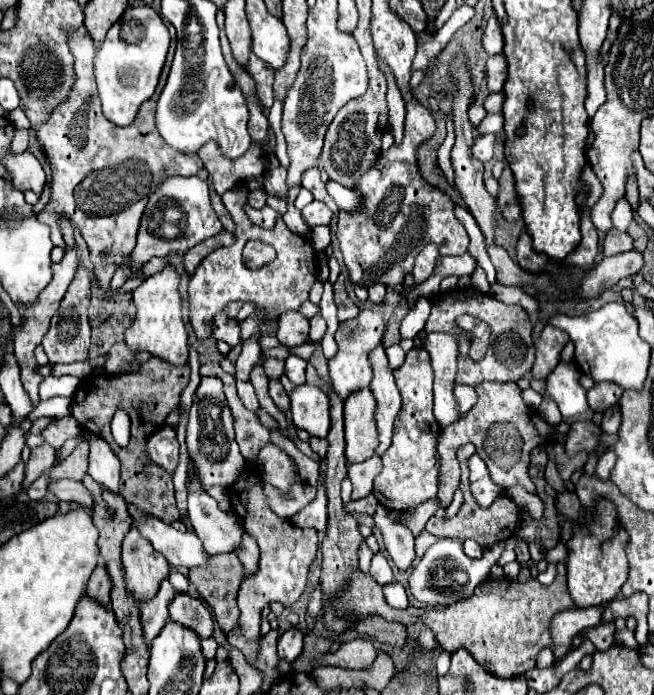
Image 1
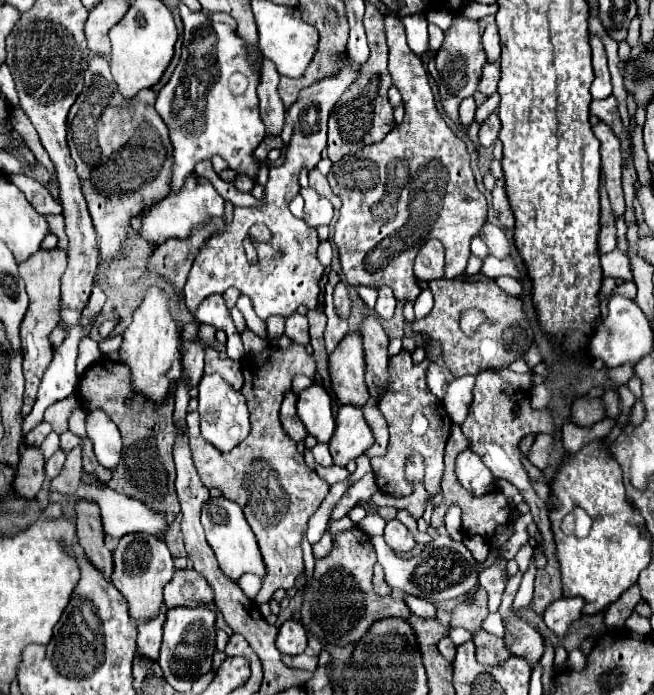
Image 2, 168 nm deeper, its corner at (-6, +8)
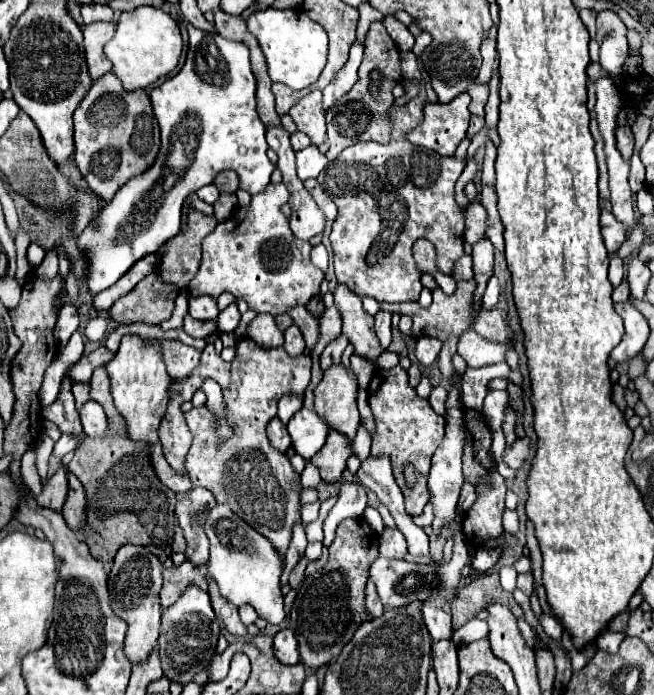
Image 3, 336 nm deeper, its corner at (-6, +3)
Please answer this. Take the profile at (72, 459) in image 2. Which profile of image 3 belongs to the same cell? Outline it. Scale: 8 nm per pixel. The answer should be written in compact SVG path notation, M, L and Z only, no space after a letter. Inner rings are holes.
M61 467L49 481L43 483L43 491L37 497L37 503L43 505L45 509L61 511L65 497L67 497L67 475L65 475L65 467Z

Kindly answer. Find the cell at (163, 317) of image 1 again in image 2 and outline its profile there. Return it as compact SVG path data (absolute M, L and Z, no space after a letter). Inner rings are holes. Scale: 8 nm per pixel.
M151 286L145 294L145 300L133 314L133 322L127 326L123 334L123 344L119 348L121 362L131 368L131 378L135 392L143 392L149 400L161 404L167 398L167 388L173 380L181 378L181 328L177 320L169 312L169 298L167 294Z

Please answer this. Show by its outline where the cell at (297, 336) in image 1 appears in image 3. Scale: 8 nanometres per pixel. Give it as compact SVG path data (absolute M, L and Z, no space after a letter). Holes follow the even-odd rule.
M291 325L287 331L285 331L285 343L283 343L285 351L291 355L291 357L297 357L303 353L305 349L305 341L303 341L303 335L299 331L297 325Z

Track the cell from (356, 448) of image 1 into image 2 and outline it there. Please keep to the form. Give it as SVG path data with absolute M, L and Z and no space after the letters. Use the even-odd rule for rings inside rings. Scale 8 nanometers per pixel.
M353 404L341 406L337 414L337 428L329 442L333 462L337 466L345 466L349 460L365 454L373 442L375 436L363 416L363 410Z

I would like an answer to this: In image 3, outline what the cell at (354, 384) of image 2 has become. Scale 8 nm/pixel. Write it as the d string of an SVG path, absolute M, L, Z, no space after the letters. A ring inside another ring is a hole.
M341 363L327 369L315 387L315 411L327 421L329 429L343 433L351 443L359 425L357 411L357 377Z

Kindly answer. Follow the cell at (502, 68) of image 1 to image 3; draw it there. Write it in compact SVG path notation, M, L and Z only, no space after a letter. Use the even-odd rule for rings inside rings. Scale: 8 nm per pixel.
M471 83L469 87L471 87L471 89L469 89L469 95L471 95L469 111L471 111L471 115L483 117L483 115L485 115L485 103L487 103L487 97L489 97L489 85Z

